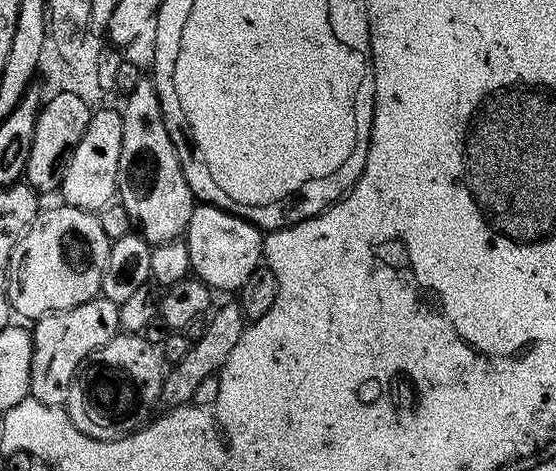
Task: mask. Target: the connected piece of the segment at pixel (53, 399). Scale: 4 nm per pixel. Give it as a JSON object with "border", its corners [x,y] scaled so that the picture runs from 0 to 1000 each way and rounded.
{"border":[[[162,637],[131,658],[99,662],[92,671],[81,671],[61,690],[63,741],[59,743],[59,786],[56,788],[56,839],[54,847],[74,854],[81,862],[113,866],[124,845],[124,828],[131,828],[131,811],[160,752],[196,735],[214,711],[214,648],[201,637]]]}

